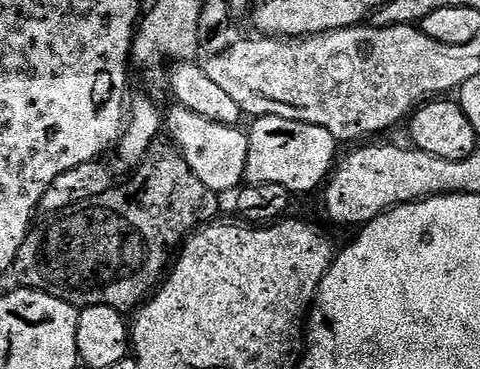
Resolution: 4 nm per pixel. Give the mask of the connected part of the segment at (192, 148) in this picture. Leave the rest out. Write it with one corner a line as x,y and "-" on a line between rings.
176,104
169,114
167,111
166,134
186,164
190,164
190,172
194,172
194,176
198,176
198,180
202,180
206,188
216,191
217,195
224,196
227,190
235,191
245,181
248,136
243,129
214,124
212,120
198,116
198,112
190,112

